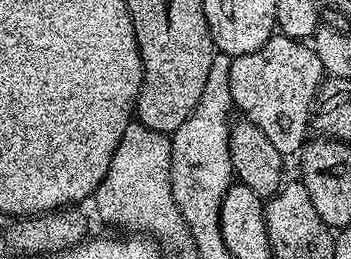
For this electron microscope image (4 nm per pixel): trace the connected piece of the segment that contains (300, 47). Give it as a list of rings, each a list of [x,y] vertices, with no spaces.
[[[280,32],[255,52],[233,59],[231,64],[231,96],[233,105],[242,110],[244,121],[255,124],[283,156],[296,155],[304,147],[309,133],[309,114],[317,100],[317,89],[326,70],[312,45],[300,38],[289,38]]]

